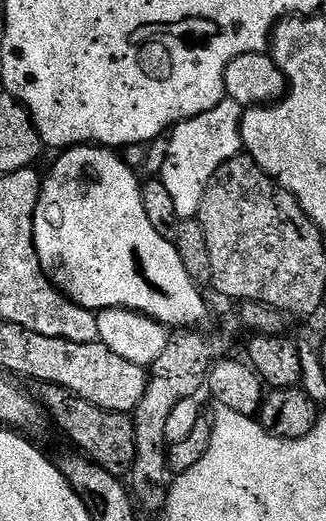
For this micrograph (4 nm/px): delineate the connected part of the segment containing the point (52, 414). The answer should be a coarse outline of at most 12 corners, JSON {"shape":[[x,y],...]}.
{"shape":[[50,382],[32,398],[80,453],[124,479],[136,458],[130,415]]}

